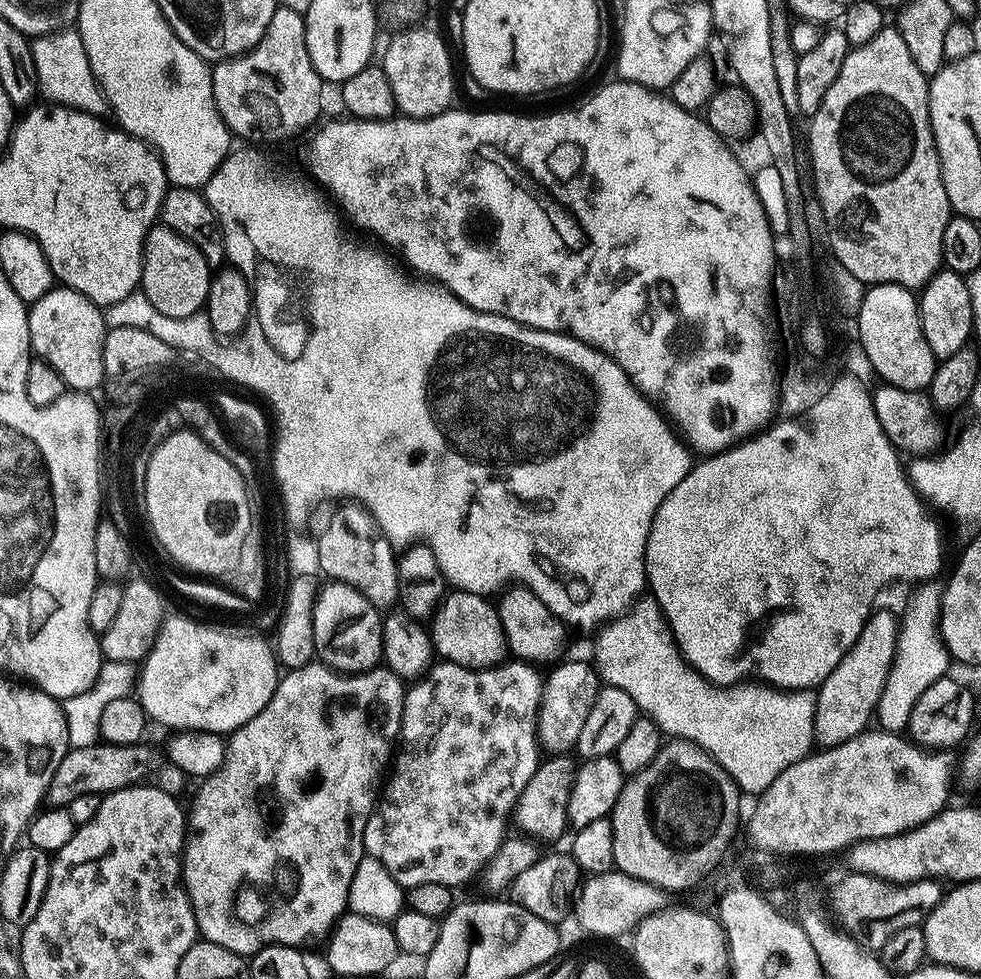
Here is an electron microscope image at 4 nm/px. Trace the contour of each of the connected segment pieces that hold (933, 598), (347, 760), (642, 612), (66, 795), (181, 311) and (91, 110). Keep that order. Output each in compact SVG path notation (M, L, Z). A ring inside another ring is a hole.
M920 582L913 587L916 589L913 590L912 597L909 598L908 605L904 608L904 617L901 615L898 620L896 653L892 659L890 674L886 678L886 686L882 690L882 698L878 698L878 706L874 713L875 719L877 721L880 719L879 727L886 732L903 733L910 722L914 702L918 702L918 698L922 698L922 694L926 694L926 690L930 686L934 686L934 682L938 682L950 672L948 669L948 664L950 665L948 648L940 633L940 607L944 590L939 583L937 585L932 583Z
M313 662L285 671L281 675L280 680L276 684L274 694L270 698L270 702L258 714L254 714L254 718L250 718L250 722L246 722L238 731L231 733L227 737L224 745L224 757L222 764L218 766L218 770L214 770L214 774L203 777L199 781L200 789L196 792L196 797L192 800L192 809L189 807L186 812L186 839L184 841L184 851L182 853L182 883L184 891L190 898L190 906L194 910L194 918L196 919L196 927L199 935L205 940L214 942L218 946L226 946L226 950L236 952L239 956L251 958L258 950L262 950L271 944L285 944L291 948L304 946L307 940L316 940L327 937L332 929L336 927L336 921L345 915L348 908L348 895L350 894L350 882L354 882L354 870L358 870L360 863L366 859L364 851L364 831L366 830L366 822L372 817L372 809L378 800L378 789L382 784L382 777L385 775L386 769L389 767L390 761L394 756L394 745L397 743L400 735L400 723L402 722L402 706L404 705L404 693L406 691L405 681L396 676L387 668L387 666L377 666L371 668L369 672L358 672L355 674L345 674L343 672L333 672L327 664Z
M637 599L631 608L607 621L596 634L594 667L601 681L609 688L626 690L626 694L634 698L637 709L649 716L661 733L672 738L692 740L697 748L710 753L732 775L732 781L741 793L765 792L770 782L774 782L774 778L786 770L786 766L798 762L813 751L815 691L781 690L763 682L741 682L727 686L709 684L707 678L694 671L680 653L680 647L668 629L668 619L664 617L664 611L656 600Z
M95 743L84 744L81 748L69 747L58 770L54 770L54 778L50 778L46 800L51 807L67 808L70 802L74 802L74 798L82 798L82 794L103 797L107 793L139 785L148 767L149 770L153 767L152 752L147 748L147 743Z
M159 222L144 239L144 261L140 271L140 288L146 298L166 318L186 318L201 311L208 303L208 291L212 281L213 269L202 258L198 246L186 242L182 234L170 230Z
M65 30L51 36L37 36L31 46L38 92L45 101L91 116L104 118L109 115L108 100L94 78L94 70L90 70L90 58L86 58L86 46L82 46L79 31Z

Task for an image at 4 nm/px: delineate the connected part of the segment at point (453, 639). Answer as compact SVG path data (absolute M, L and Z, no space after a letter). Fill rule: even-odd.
M449 591L431 619L430 635L435 655L449 664L467 668L495 668L496 665L505 663L509 655L497 605L478 594Z

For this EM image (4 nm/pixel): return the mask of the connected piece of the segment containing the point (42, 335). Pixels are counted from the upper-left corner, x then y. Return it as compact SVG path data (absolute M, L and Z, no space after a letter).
M54 286L30 305L28 325L33 353L54 366L71 391L92 394L105 383L102 346L106 325L101 305L90 302L78 290Z

